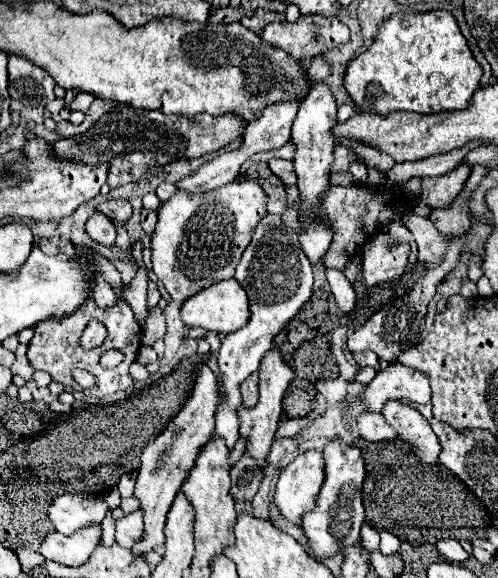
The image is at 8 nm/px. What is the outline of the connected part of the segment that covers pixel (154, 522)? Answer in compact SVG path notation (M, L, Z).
M198 363L196 365L196 381L194 381L190 399L180 409L180 413L168 423L168 427L142 453L142 465L138 469L138 481L136 481L134 495L140 499L142 509L146 511L146 515L144 515L146 531L144 531L144 539L140 543L136 543L136 547L132 549L134 555L146 555L164 543L166 513L168 513L174 497L178 495L184 475L192 467L200 447L214 433L214 413L216 413L218 403L220 403L220 395L218 395L218 387L216 387L216 375L210 371L210 367L206 363Z

